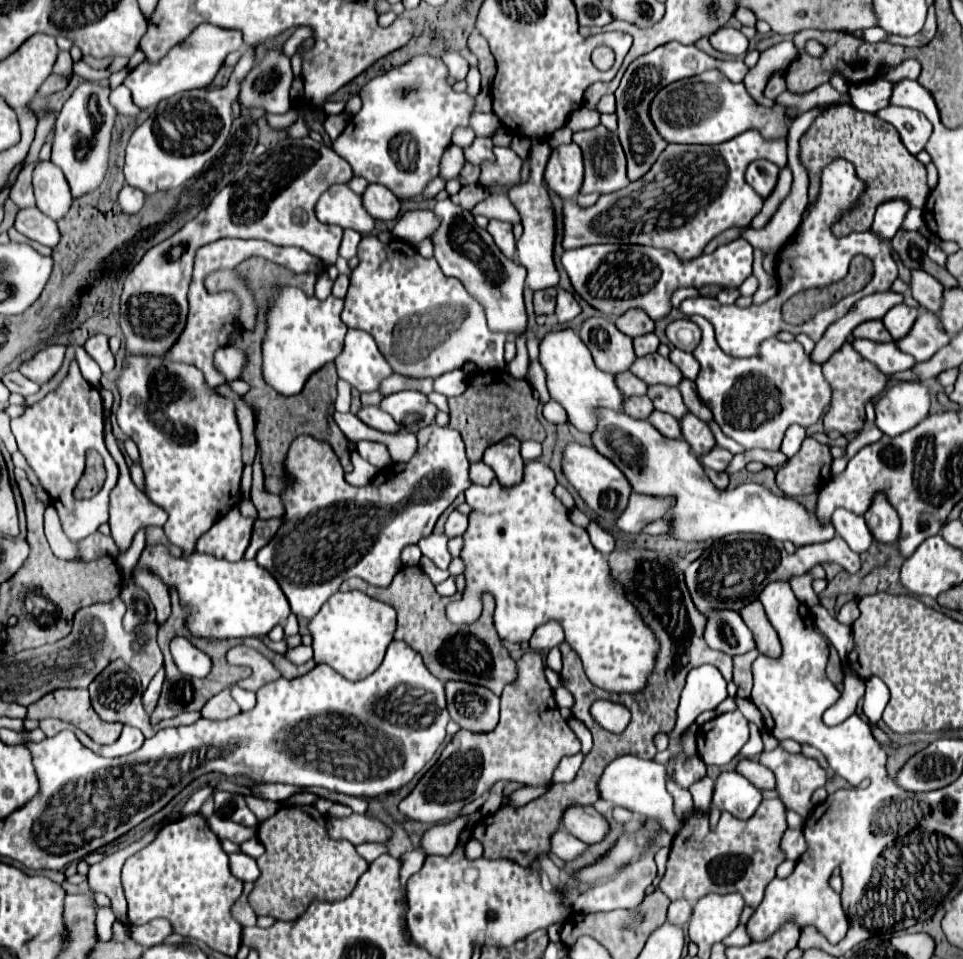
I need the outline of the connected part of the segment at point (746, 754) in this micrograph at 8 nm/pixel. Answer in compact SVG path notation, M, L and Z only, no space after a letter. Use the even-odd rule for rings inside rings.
M749 722L750 740L740 750L740 755L744 758L750 758L756 754L762 753L763 741L760 734L760 729L753 723Z

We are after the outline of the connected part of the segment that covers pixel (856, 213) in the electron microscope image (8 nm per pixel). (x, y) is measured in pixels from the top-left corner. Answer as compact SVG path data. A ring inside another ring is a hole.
M849 104L829 106L821 116L817 116L817 120L799 140L799 160L809 174L809 200L817 198L821 168L829 164L829 160L839 156L849 160L849 146L851 146L851 162L857 170L857 176L865 180L867 188L859 204L853 208L853 212L843 216L833 226L833 234L837 238L847 236L851 232L869 230L869 226L873 224L875 208L881 204L881 200L905 198L915 208L925 206L925 200L929 196L925 166L913 154L909 154L909 150L903 146L897 130L891 124L885 124L877 120L875 114L861 112Z

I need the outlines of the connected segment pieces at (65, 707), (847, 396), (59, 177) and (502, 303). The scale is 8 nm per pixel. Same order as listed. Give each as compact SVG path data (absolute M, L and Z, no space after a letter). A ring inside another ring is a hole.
M64 688L47 694L45 698L37 700L35 704L27 706L29 720L43 720L43 718L59 718L71 722L73 726L81 728L91 740L97 744L113 744L121 734L123 724L107 724L101 720L89 702L88 689Z
M845 342L841 350L837 350L825 364L823 364L823 376L831 386L831 404L827 414L823 416L823 428L825 432L829 430L839 430L843 434L857 432L865 424L865 404L877 398L889 378L883 372L877 372L873 364L869 364L865 358L861 358L857 352L853 352L851 344Z
M51 160L35 162L33 188L35 188L37 208L41 212L45 212L53 220L65 216L65 210L69 210L73 196L63 172L57 166L53 166Z
M449 198L439 200L435 206L441 216L441 226L431 234L435 244L435 260L439 262L445 276L455 276L463 282L467 292L485 308L489 330L503 334L523 334L527 328L527 312L523 304L525 268L509 260L493 242L493 236L475 226L473 216L455 206Z

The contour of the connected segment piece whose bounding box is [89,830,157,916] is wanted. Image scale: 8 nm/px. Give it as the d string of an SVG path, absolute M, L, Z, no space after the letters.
M157 830L147 832L141 840L129 844L127 848L113 852L103 862L93 864L89 868L89 890L91 892L95 892L95 890L105 892L111 900L115 914L119 914L119 916L127 916L127 902L123 896L123 888L121 888L121 866L129 858L129 854L137 852L143 844L149 844L149 840L153 840L155 834L157 834Z

